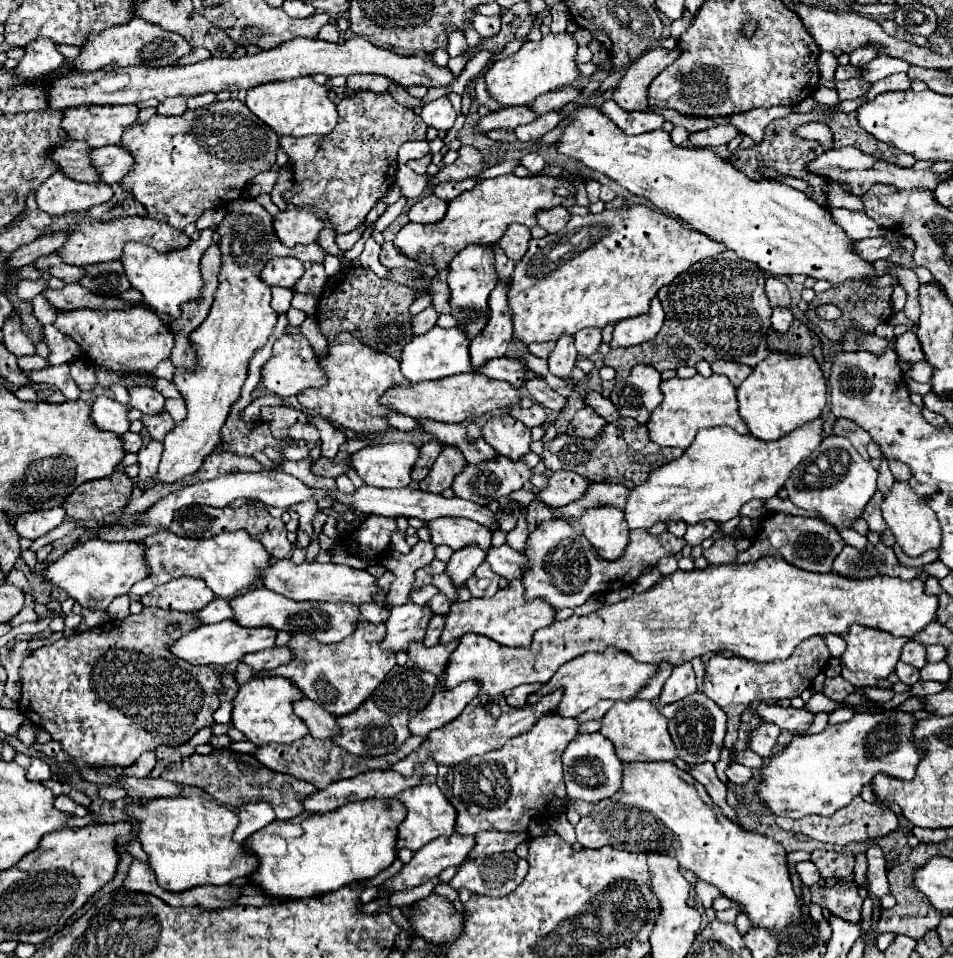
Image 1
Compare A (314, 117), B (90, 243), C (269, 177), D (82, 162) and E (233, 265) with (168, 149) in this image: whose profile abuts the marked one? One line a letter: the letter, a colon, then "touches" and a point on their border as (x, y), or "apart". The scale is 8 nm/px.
A: touches (261, 120)
B: touches (165, 222)
C: touches (253, 178)
D: apart
E: touches (232, 201)

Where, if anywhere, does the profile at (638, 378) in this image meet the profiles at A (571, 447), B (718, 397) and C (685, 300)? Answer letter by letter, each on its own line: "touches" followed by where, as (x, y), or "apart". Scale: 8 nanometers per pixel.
A: touches (633, 419)
B: touches (659, 404)
C: touches (638, 365)

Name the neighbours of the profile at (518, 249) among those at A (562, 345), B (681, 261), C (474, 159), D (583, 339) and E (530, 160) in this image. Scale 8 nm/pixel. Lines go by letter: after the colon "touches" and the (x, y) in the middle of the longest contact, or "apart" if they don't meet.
A: apart
B: touches (525, 252)
C: apart
D: apart
E: apart

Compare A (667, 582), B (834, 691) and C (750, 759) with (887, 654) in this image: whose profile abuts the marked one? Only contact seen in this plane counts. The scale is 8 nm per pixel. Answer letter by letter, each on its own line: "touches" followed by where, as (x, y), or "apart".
A: touches (875, 628)
B: touches (847, 681)
C: apart

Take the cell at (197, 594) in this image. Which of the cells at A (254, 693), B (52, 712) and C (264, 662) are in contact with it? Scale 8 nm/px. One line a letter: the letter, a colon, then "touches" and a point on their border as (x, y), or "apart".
A: apart
B: touches (169, 608)
C: apart

